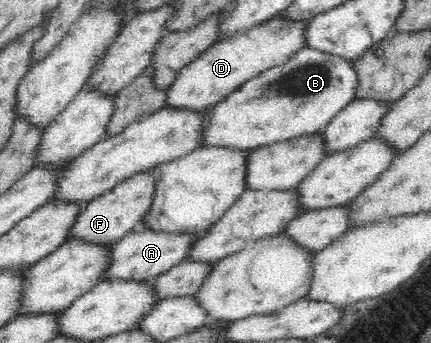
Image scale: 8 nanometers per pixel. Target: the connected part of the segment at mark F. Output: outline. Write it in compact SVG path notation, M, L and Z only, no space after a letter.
M140 172L119 182L114 188L93 198L75 214L72 224L68 227L65 242L83 242L84 245L113 245L125 234L136 230L144 213L148 210L153 197L153 184L156 172Z

